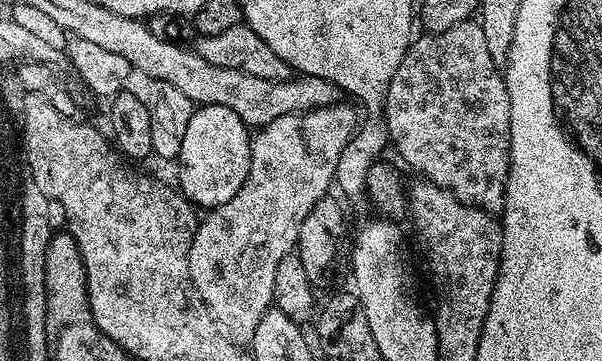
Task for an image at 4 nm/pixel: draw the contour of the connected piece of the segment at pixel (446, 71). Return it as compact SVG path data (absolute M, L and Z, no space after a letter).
M475 19L465 20L450 27L446 31L435 33L423 33L422 37L413 39L410 48L389 83L388 94L385 98L386 118L389 128L389 136L393 149L398 150L401 158L416 171L424 174L427 181L440 188L448 189L463 204L469 204L491 214L499 213L505 204L507 177L510 174L510 150L511 150L511 98L508 94L506 79L501 67L489 53L488 42L484 39L484 30L479 21Z

